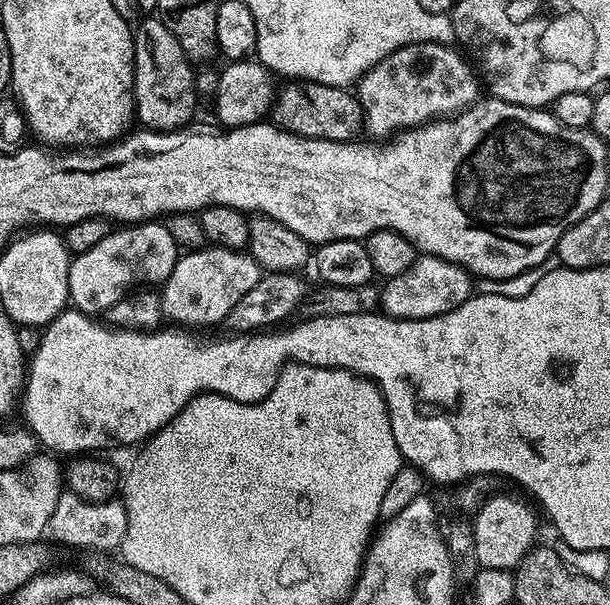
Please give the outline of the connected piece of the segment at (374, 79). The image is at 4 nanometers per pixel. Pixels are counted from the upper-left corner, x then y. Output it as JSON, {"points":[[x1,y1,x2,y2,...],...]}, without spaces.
{"points":[[438,43,407,45,386,55,386,59,378,62,358,82,367,132,377,133,377,138,384,139,397,131,425,124,429,119,455,115,473,104,481,96,482,85,477,74,476,77,472,74,473,66,459,55,455,48]]}

